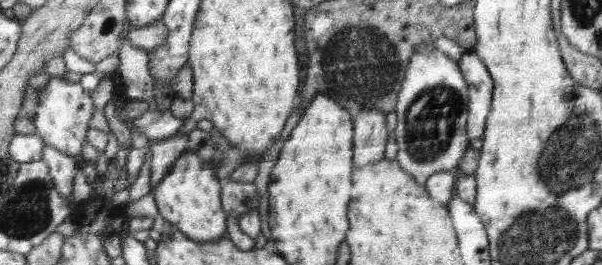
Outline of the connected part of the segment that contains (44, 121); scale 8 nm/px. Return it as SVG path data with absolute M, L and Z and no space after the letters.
M52 76L45 88L41 89L41 102L37 113L38 133L47 141L56 151L68 155L75 161L75 171L84 169L86 162L82 157L82 143L88 131L88 121L94 113L94 103L90 95L82 89L80 84L70 82L59 76Z

